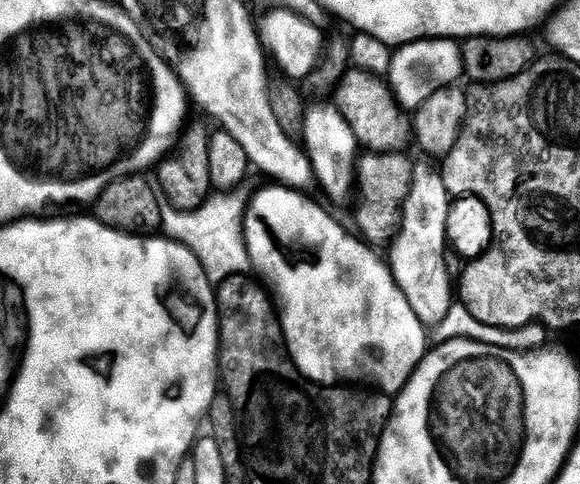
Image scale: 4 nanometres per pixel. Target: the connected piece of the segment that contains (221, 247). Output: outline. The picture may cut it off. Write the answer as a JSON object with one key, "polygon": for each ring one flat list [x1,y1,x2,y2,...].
{"polygon":[[243,190,229,191,227,194,209,195,200,208,192,212,176,209,172,204,161,203,163,235,177,244,186,246,198,258,202,270,213,280,230,280,243,277,244,271,252,268,248,248,244,245,244,214,250,199]]}

